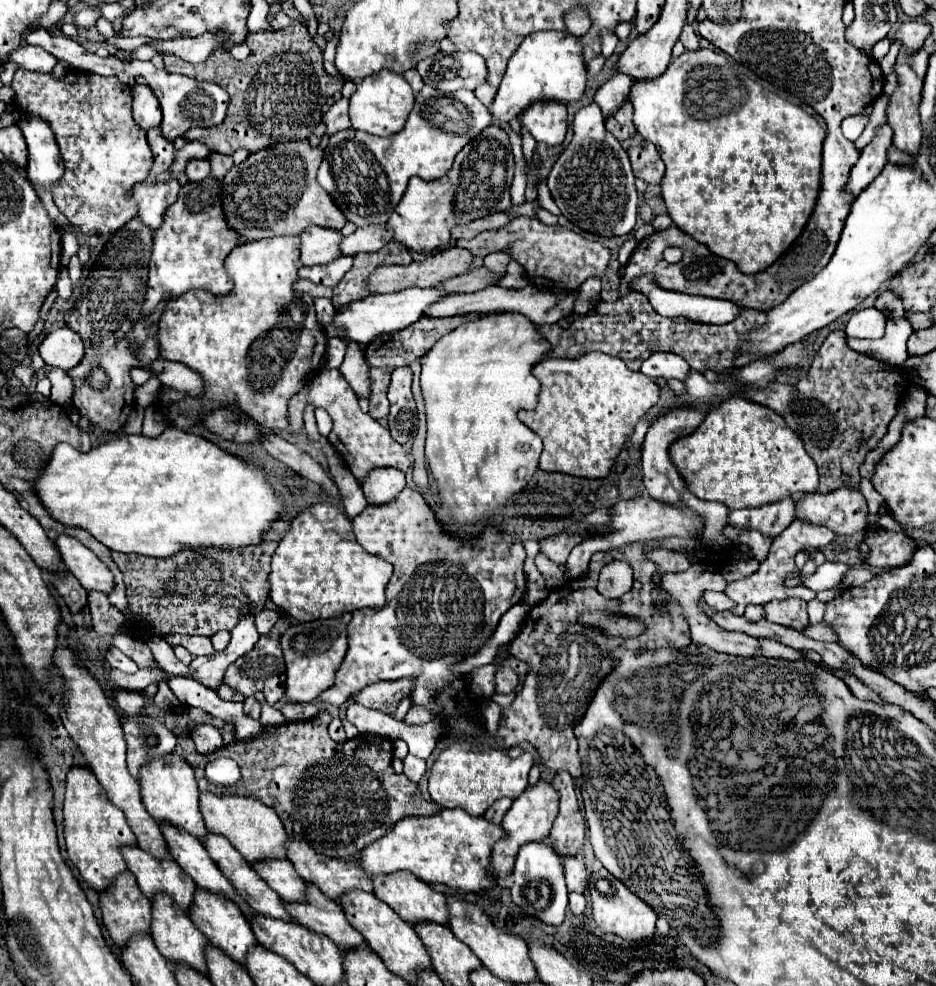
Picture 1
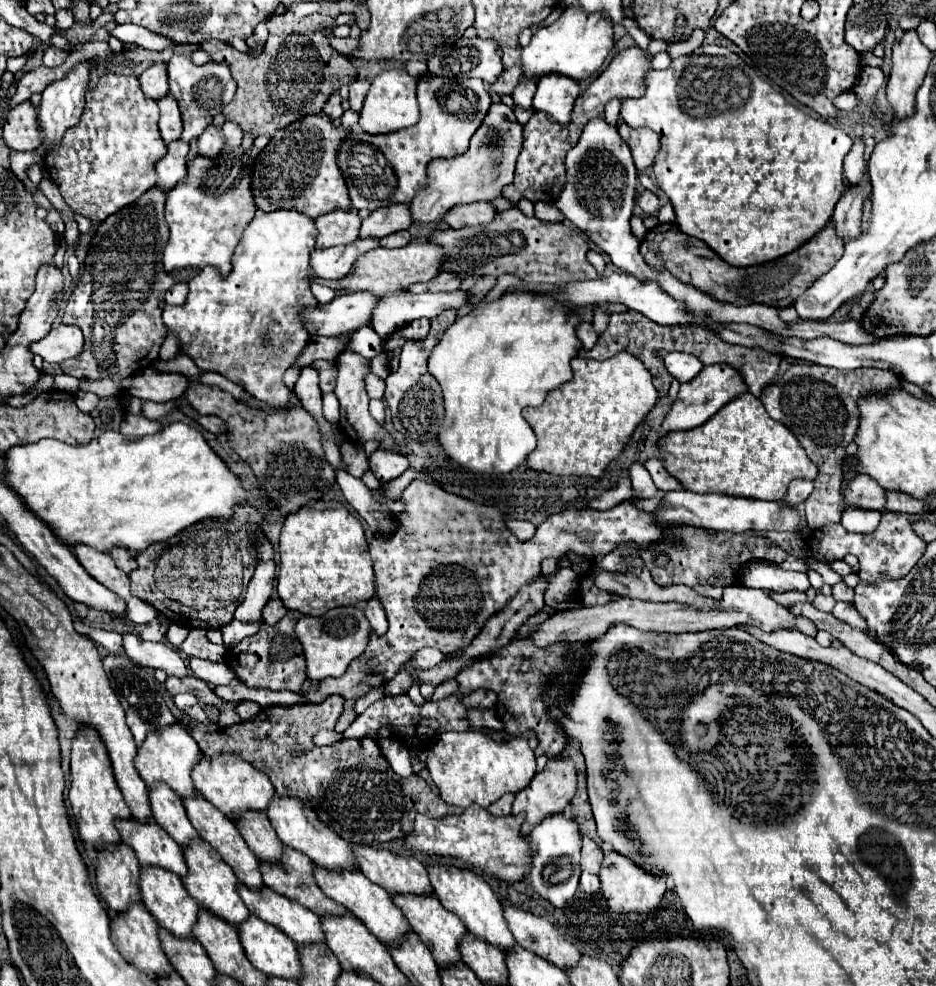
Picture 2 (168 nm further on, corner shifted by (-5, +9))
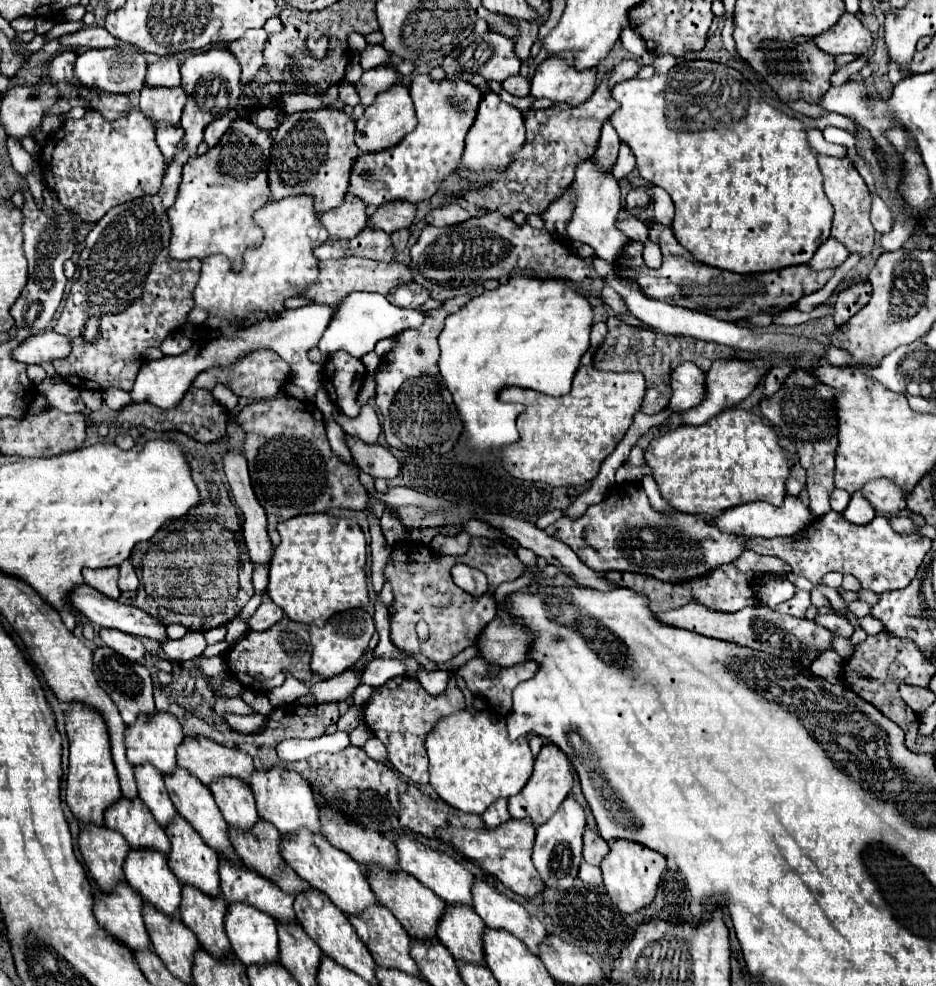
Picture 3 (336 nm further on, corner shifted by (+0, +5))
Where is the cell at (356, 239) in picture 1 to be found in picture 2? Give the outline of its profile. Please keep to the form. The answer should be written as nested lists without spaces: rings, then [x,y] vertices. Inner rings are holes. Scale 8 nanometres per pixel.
[[[393,204],[387,208],[377,208],[371,212],[361,226],[361,238],[373,236],[373,238],[385,238],[389,234],[395,234],[399,230],[407,230],[413,224],[411,210],[407,204]]]

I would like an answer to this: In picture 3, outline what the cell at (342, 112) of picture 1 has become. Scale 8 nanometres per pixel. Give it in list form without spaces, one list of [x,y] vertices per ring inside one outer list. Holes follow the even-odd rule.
[[[378,66],[378,68],[372,68],[372,70],[366,70],[362,74],[362,78],[354,84],[356,86],[356,92],[360,96],[360,104],[366,108],[372,104],[374,96],[386,88],[390,88],[394,82],[398,80],[398,74],[394,68],[388,68],[388,66]]]

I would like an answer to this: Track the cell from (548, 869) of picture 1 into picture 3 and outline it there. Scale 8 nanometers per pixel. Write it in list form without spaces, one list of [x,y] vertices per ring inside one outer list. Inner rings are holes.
[[[570,796],[562,802],[560,810],[556,810],[556,814],[552,814],[552,818],[548,822],[544,822],[542,826],[536,828],[536,842],[534,842],[532,860],[534,860],[536,870],[540,872],[540,878],[546,888],[554,888],[554,890],[570,890],[572,888],[576,874],[578,874],[578,866],[582,862],[584,826],[586,826],[584,810]]]

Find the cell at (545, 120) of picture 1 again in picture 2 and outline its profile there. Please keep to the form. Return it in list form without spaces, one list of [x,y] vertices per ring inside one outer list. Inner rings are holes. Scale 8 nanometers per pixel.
[[[545,74],[539,80],[533,108],[549,112],[559,124],[567,124],[579,94],[581,86],[579,82],[573,82],[573,78],[565,78],[561,74]]]

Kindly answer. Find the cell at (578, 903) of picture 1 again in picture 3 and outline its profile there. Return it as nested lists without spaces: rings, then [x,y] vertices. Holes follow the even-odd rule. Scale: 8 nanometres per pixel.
[[[586,862],[580,864],[578,878],[580,878],[584,884],[590,884],[590,886],[598,886],[598,884],[602,882],[600,868],[598,868],[598,866],[592,866],[592,864],[586,864]]]

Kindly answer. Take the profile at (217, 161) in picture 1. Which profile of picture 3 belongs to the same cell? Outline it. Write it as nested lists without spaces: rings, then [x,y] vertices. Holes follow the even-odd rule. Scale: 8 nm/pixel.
[[[280,106],[258,110],[258,112],[252,114],[252,124],[256,124],[258,128],[264,128],[264,130],[276,128],[276,118],[278,118],[278,114],[280,114]]]

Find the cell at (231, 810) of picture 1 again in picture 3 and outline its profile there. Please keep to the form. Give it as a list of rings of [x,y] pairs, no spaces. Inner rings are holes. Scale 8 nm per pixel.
[[[186,738],[184,744],[178,746],[176,758],[180,768],[186,768],[206,786],[222,778],[238,778],[244,784],[250,784],[248,778],[254,772],[248,754],[224,748],[208,738]]]

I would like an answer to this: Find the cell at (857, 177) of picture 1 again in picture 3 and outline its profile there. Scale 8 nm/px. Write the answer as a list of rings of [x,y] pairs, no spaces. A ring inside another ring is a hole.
[[[828,236],[828,238],[824,240],[824,244],[822,244],[822,246],[816,250],[816,254],[812,256],[810,266],[812,266],[814,270],[836,268],[836,266],[840,266],[848,256],[850,256],[848,248],[846,248],[840,240]]]

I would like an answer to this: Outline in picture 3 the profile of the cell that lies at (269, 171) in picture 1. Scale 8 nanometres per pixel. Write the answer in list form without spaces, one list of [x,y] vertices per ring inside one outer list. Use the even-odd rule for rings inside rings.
[[[334,108],[288,114],[274,134],[278,146],[272,148],[272,160],[268,164],[272,200],[282,200],[294,194],[312,194],[316,214],[340,206],[348,190],[352,162],[360,154],[354,144],[354,130],[354,120]]]

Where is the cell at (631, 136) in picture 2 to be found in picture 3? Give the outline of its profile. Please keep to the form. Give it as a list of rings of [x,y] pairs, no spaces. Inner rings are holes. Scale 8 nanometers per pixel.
[[[620,142],[620,144],[622,146],[620,146],[620,152],[618,152],[618,160],[616,160],[614,168],[612,168],[612,174],[618,180],[622,180],[624,176],[628,176],[636,168],[636,158],[634,158],[632,150],[628,150],[628,146],[624,146],[624,142]]]

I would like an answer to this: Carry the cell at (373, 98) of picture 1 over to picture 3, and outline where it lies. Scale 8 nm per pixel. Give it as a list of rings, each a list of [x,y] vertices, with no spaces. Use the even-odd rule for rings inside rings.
[[[392,84],[388,90],[380,92],[374,102],[364,110],[362,118],[356,122],[356,144],[362,152],[376,152],[398,144],[408,132],[416,128],[416,114],[410,92],[404,84]]]

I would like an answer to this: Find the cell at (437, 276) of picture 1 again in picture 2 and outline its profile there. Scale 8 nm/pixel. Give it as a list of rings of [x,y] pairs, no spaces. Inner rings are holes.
[[[411,242],[409,246],[397,248],[397,250],[387,250],[387,248],[377,248],[377,250],[369,250],[367,254],[359,256],[351,268],[351,272],[335,282],[327,282],[329,288],[341,292],[373,292],[375,296],[381,294],[391,294],[391,292],[401,292],[407,290],[411,284],[415,282],[427,282],[431,278],[435,278],[439,274],[441,268],[441,248],[433,246],[433,244],[417,244]]]

